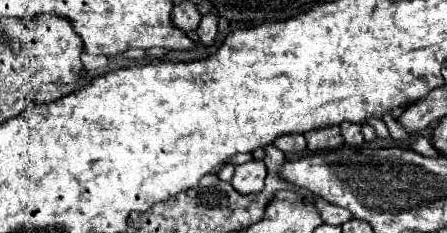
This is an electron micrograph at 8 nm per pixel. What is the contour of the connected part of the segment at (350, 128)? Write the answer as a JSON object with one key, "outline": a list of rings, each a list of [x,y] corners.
{"outline":[[[342,123],[340,129],[342,129],[342,137],[344,137],[346,145],[356,147],[356,145],[362,145],[362,143],[364,143],[362,133],[360,133],[360,125],[354,125],[354,123],[350,123],[350,125],[348,125],[348,123]]]}

